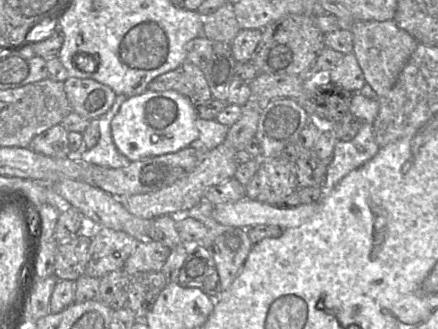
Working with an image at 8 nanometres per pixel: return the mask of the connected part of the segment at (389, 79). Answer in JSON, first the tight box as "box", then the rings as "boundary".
{"box":[350,20,419,97],"boundary":[[[393,20],[354,21],[350,31],[353,36],[353,53],[366,83],[374,90],[377,97],[385,96],[396,83],[400,72],[419,42],[399,28]]]}

